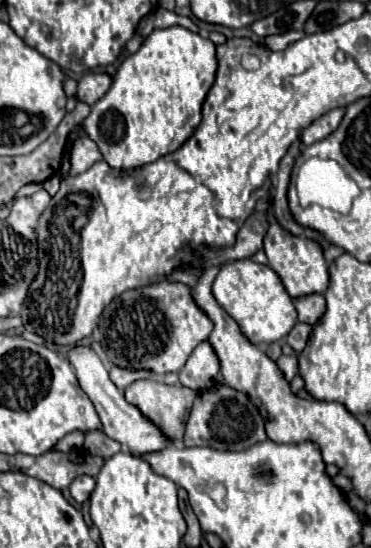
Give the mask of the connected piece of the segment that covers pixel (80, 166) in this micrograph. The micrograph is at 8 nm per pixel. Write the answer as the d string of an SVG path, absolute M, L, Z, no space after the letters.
M89 136L77 138L71 148L71 168L69 168L67 176L77 176L77 174L85 172L97 160L101 160L101 152L99 152L97 144L93 144L93 140L89 140Z

